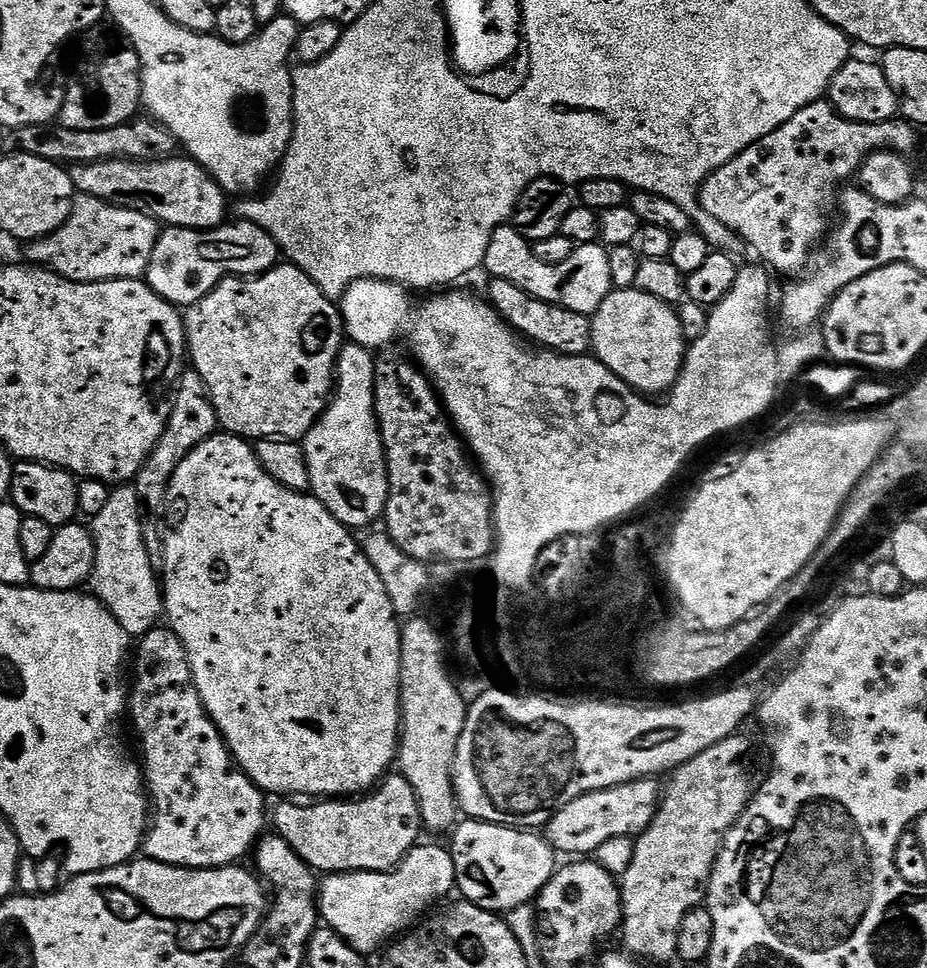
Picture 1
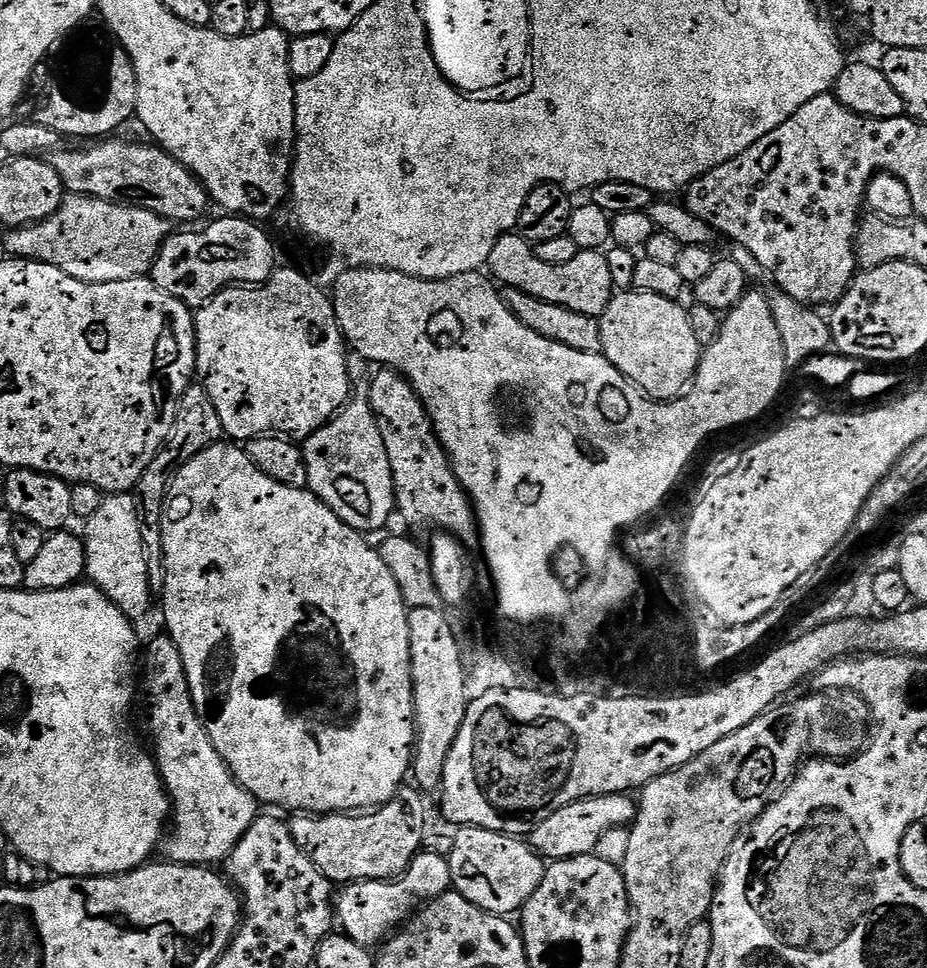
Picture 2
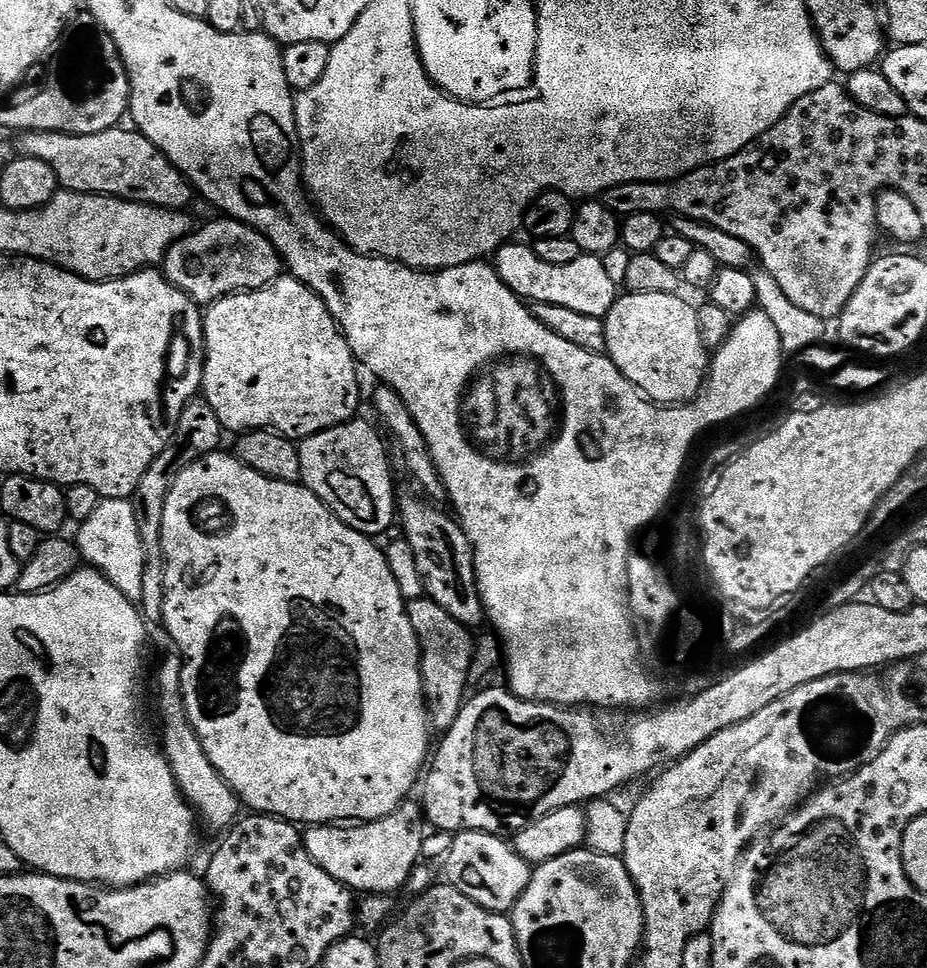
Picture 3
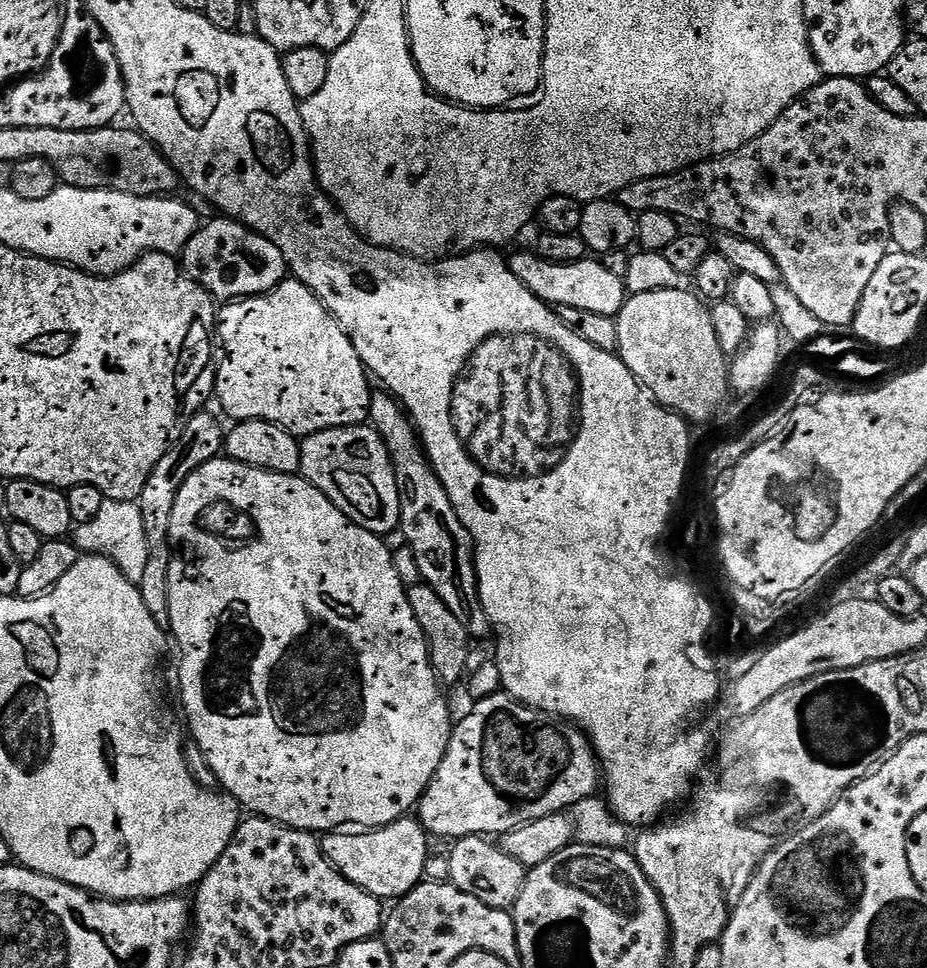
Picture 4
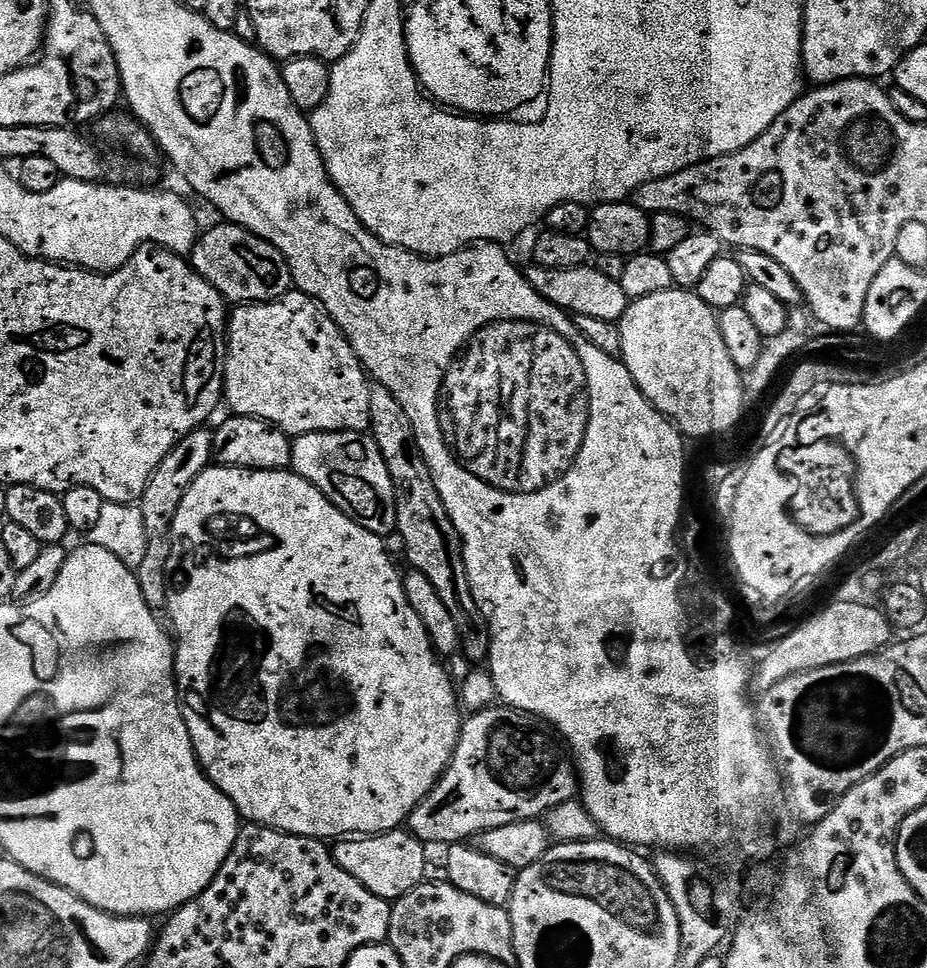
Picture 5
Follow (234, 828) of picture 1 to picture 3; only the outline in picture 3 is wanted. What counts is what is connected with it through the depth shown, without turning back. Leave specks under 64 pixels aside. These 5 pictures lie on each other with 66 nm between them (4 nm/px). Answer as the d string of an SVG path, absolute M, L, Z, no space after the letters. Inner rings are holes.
M173 654L160 668L160 716L164 719L162 747L168 754L168 761L180 784L180 791L188 797L188 802L196 809L199 819L203 823L205 820L212 828L227 830L237 823L242 805L232 793L230 785L222 778L222 774L214 770L210 758L206 756L206 750L202 750L202 742L190 722L188 711L184 709L184 689L180 686L181 675L181 657Z

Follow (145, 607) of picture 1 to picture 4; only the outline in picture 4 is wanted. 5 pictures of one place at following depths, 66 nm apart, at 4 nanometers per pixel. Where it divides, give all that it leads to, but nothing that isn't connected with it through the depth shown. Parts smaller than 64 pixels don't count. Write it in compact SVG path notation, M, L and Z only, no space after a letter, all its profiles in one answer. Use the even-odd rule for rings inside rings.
M105 499L102 510L98 510L95 518L90 518L90 522L75 525L74 543L81 553L101 556L114 562L114 566L118 566L118 570L126 574L130 583L138 586L142 582L150 550L146 542L146 525L142 523L139 503L131 500Z

